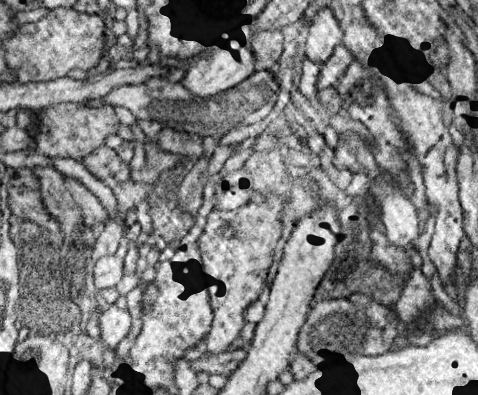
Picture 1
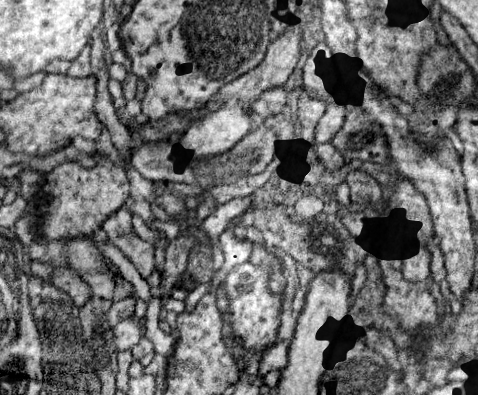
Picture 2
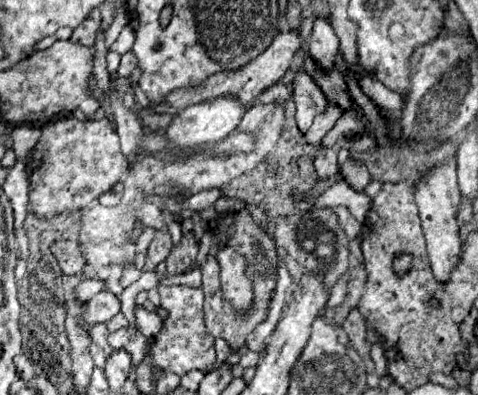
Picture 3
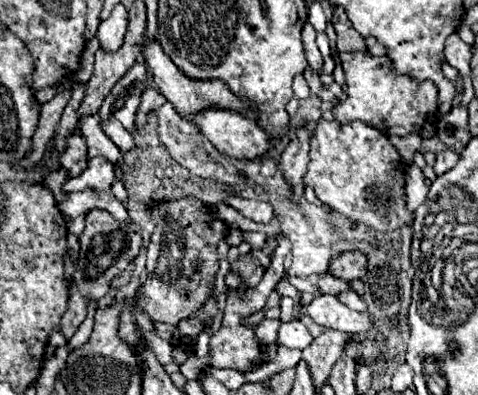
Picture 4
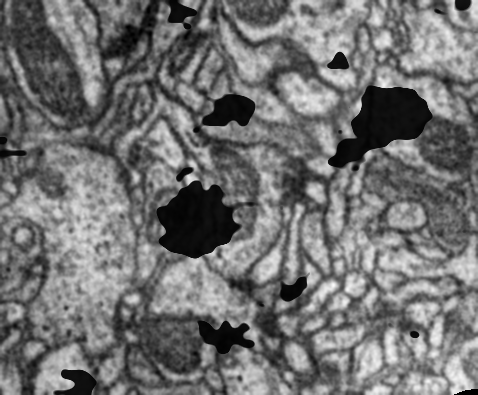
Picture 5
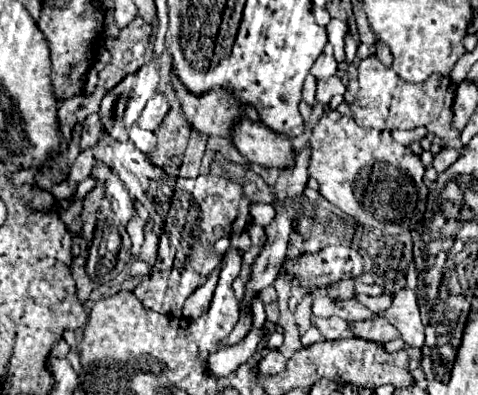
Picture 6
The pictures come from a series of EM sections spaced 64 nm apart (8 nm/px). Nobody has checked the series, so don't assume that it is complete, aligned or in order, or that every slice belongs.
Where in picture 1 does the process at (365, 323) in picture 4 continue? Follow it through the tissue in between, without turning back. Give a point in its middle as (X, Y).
(108, 270)

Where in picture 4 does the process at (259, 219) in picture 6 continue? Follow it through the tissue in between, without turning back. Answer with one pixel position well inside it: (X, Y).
(260, 213)

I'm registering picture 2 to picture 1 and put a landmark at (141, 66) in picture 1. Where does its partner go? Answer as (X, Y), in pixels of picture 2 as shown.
(144, 126)

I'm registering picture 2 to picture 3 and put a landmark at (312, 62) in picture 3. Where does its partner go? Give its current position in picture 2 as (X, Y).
(308, 71)

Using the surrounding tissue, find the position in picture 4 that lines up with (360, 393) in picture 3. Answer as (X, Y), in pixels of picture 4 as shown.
(63, 390)

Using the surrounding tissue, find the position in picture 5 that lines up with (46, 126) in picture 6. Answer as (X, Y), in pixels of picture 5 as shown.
(102, 93)

